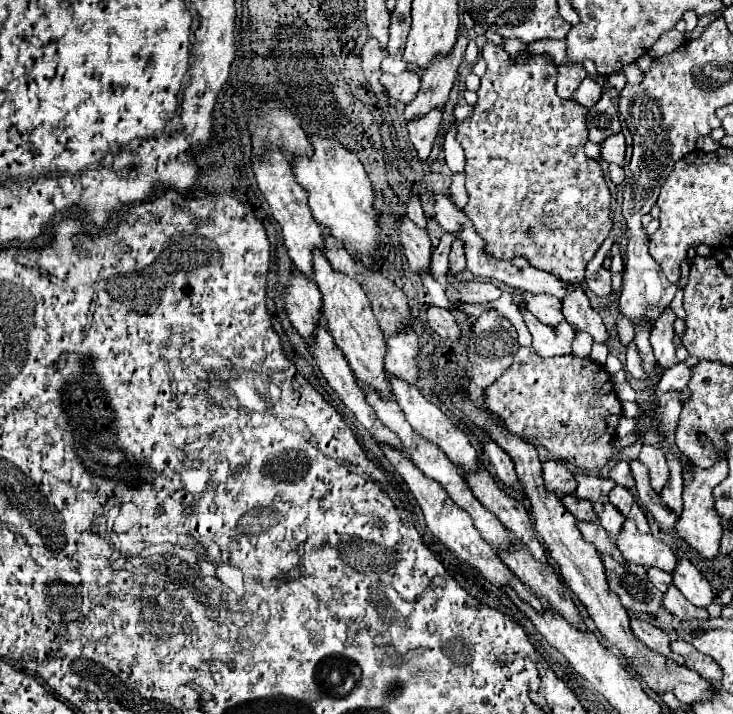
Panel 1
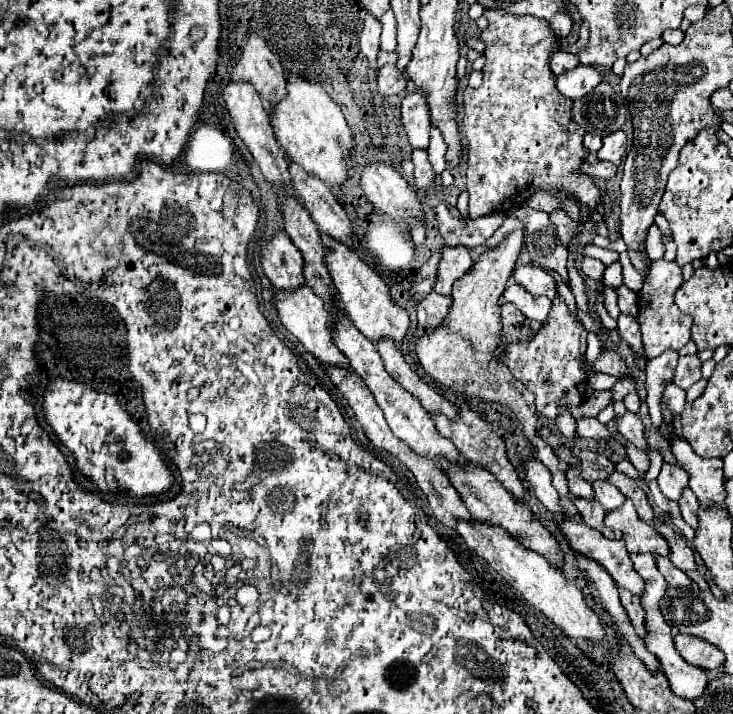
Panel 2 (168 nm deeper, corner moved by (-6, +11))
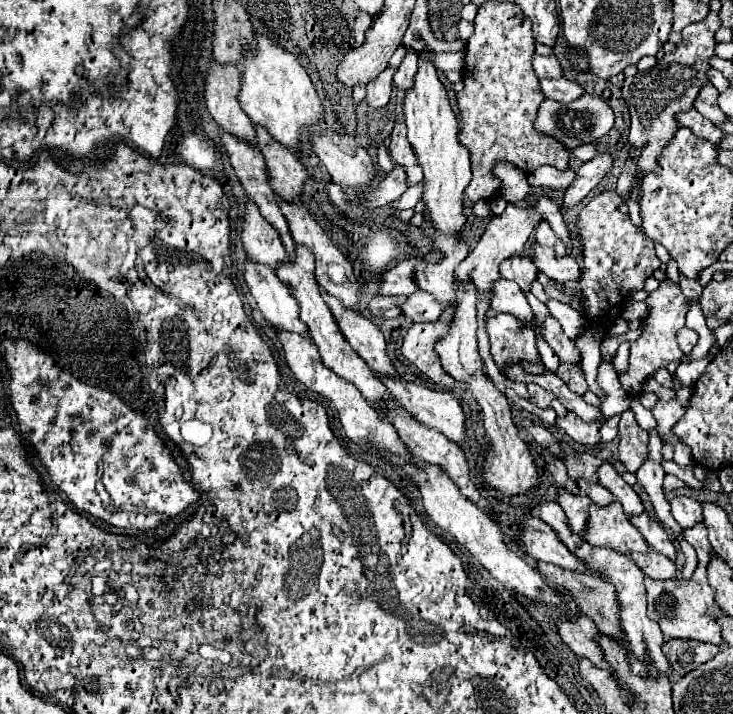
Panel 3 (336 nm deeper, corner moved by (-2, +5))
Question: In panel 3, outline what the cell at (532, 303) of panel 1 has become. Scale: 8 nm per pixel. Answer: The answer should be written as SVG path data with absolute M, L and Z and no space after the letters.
M514 256L502 262L500 274L506 280L514 280L524 292L530 292L530 284L536 280L536 268L528 256Z

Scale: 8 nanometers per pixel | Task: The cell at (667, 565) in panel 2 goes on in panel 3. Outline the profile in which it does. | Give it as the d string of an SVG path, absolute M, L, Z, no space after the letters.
M648 550L646 554L632 554L632 560L636 562L636 566L654 580L666 580L666 578L674 578L676 576L676 566L670 558L666 558L664 554L658 554L654 550Z

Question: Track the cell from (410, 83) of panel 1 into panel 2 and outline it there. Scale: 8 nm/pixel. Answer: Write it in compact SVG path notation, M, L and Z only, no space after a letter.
M386 64L386 66L380 68L380 72L378 72L378 90L380 90L380 94L384 94L384 96L402 94L402 92L406 92L406 86L408 86L406 74L398 72L396 66Z

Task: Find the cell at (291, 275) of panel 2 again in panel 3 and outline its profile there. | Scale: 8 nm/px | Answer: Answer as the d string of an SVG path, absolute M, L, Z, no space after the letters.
M250 198L246 200L246 210L242 214L242 244L250 258L268 264L270 268L288 260L280 234L260 216L258 206Z

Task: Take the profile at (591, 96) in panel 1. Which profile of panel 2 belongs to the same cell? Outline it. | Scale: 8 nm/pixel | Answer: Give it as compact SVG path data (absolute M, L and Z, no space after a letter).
M578 66L562 76L558 76L558 90L566 96L566 98L582 98L588 92L592 92L600 82L602 82L602 74L594 68L594 66Z

